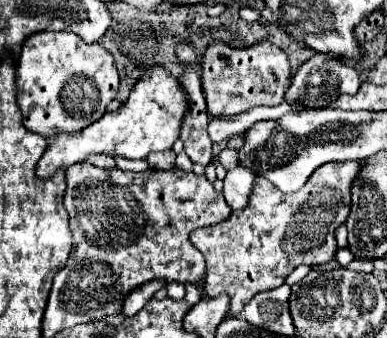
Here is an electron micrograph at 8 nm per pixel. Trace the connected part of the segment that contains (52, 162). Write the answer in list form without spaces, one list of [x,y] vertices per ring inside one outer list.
[[[147,67],[141,79],[133,85],[127,103],[117,111],[105,113],[93,125],[79,129],[69,135],[57,135],[51,139],[47,151],[39,159],[37,175],[51,177],[57,169],[67,169],[73,163],[85,161],[91,153],[107,153],[111,157],[123,155],[127,159],[145,159],[151,151],[167,151],[179,139],[181,125],[189,113],[189,97],[183,91],[177,77],[173,77],[165,67]]]

